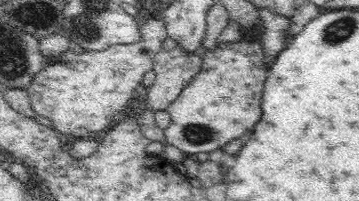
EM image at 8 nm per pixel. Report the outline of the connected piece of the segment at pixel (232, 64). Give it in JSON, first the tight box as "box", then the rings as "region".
{"box":[146,28,269,157],"region":[[[253,28],[241,42],[218,42],[213,50],[202,48],[201,68],[195,72],[195,76],[181,88],[179,96],[165,108],[169,112],[169,127],[165,128],[165,139],[149,140],[146,146],[146,154],[156,156],[166,152],[167,146],[173,144],[177,146],[185,155],[194,157],[197,153],[210,153],[217,148],[222,148],[231,140],[243,136],[249,132],[253,126],[259,122],[261,116],[261,88],[267,76],[269,64],[264,61],[265,53],[257,29]]]}

